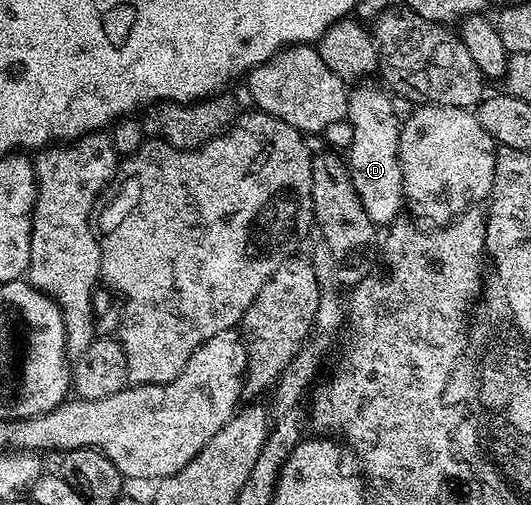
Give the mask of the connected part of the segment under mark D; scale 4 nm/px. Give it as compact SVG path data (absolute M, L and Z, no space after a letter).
M354 87L348 95L347 121L352 126L353 140L347 150L348 169L351 172L354 188L361 197L362 207L370 220L377 226L387 226L396 221L401 204L405 202L403 191L402 170L400 168L399 144L401 134L401 121L393 114L391 96L386 91L379 91L375 88Z

